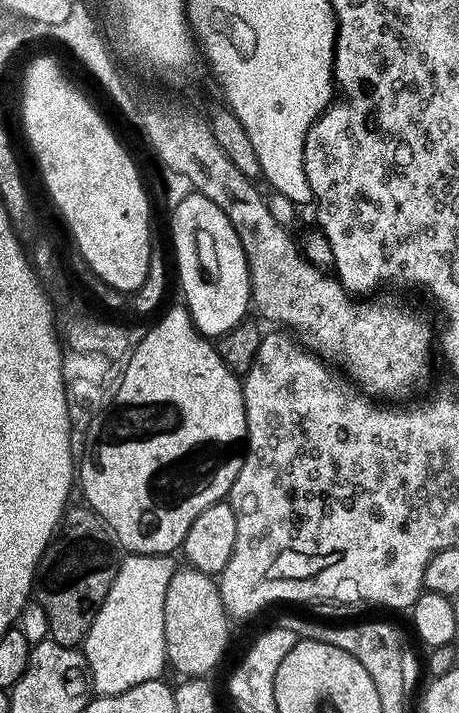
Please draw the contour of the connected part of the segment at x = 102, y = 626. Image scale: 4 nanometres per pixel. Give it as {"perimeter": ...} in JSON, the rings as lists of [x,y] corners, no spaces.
{"perimeter":[[[128,554],[119,561],[116,577],[110,586],[110,594],[106,594],[82,645],[82,651],[88,660],[90,688],[96,696],[122,694],[122,690],[130,690],[139,684],[156,682],[163,677],[160,675],[164,670],[166,671],[167,661],[166,642],[163,636],[163,607],[166,588],[170,583],[171,576],[178,569],[177,562],[175,563],[172,559],[171,555],[138,556]]]}

